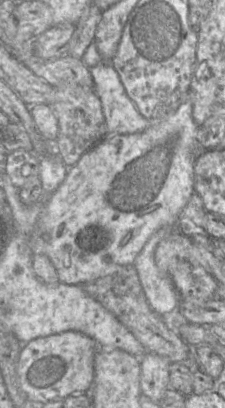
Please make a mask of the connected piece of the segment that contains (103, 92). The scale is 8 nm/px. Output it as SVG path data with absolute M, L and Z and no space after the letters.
M94 41L87 47L81 60L84 65L89 68L94 83L93 89L101 102L107 128L106 136L134 134L146 130L150 126L151 122L138 112L134 103L128 97L119 75L111 64L101 63L103 60Z

